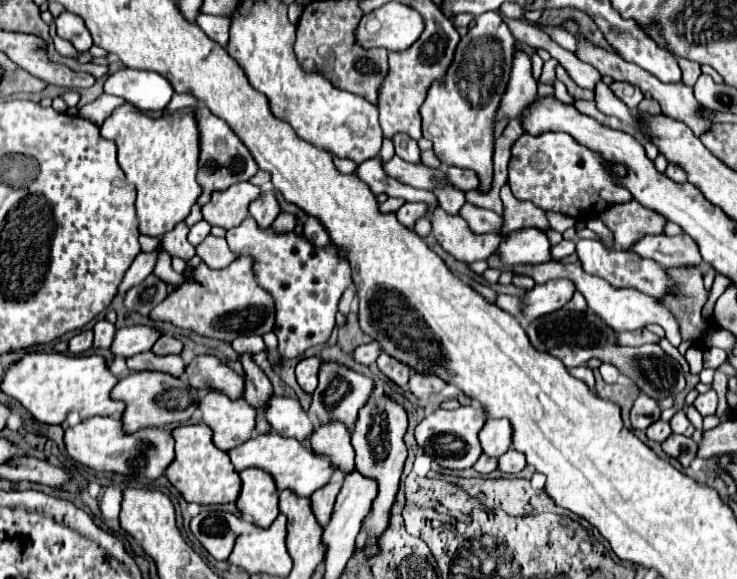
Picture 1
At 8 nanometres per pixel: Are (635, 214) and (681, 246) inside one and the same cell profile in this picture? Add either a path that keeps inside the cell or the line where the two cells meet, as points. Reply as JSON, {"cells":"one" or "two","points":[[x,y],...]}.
{"cells":"two","points":[[626,250],[647,234],[663,233]]}

